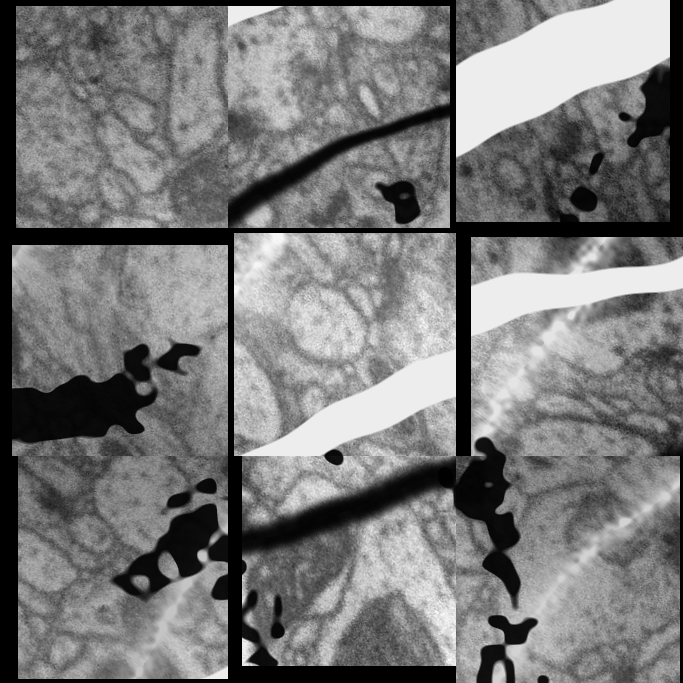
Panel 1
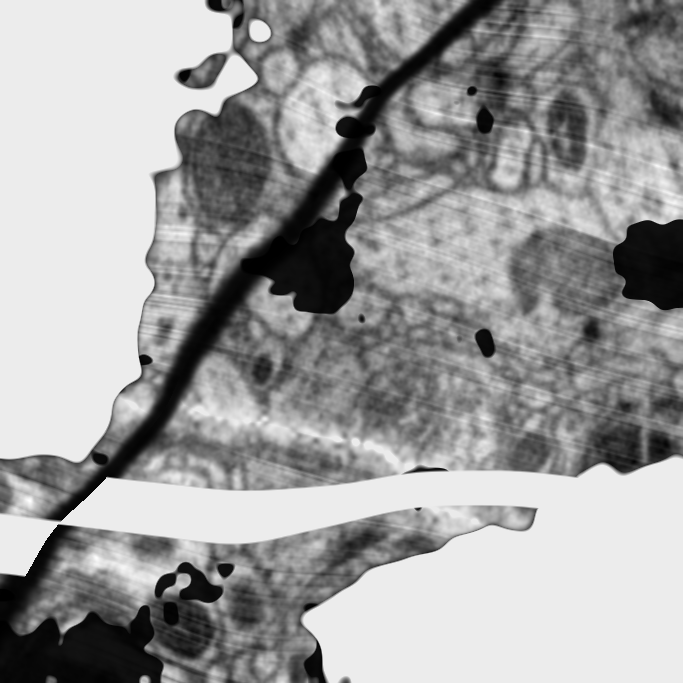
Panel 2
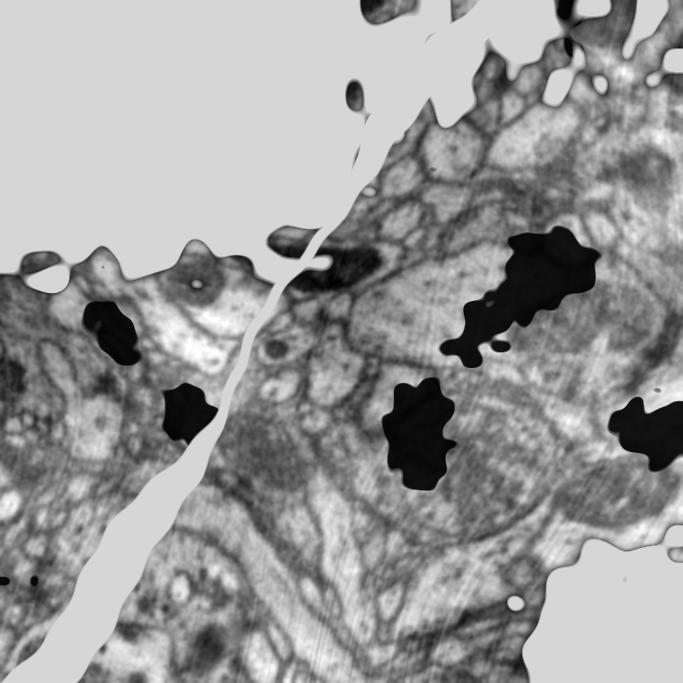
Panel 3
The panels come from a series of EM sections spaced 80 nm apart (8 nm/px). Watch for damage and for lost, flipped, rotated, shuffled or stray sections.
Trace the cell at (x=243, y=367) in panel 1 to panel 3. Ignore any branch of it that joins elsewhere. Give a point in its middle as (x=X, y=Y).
(x=224, y=299)

